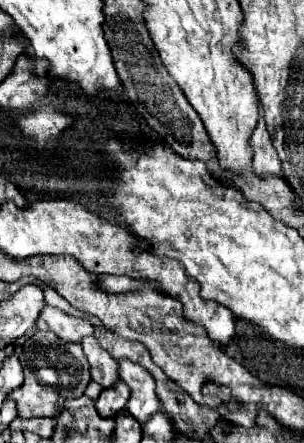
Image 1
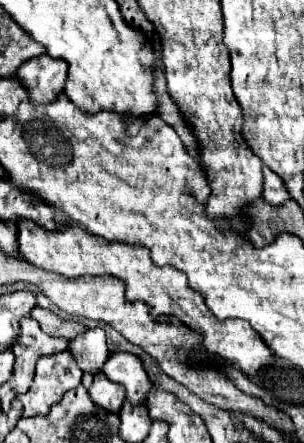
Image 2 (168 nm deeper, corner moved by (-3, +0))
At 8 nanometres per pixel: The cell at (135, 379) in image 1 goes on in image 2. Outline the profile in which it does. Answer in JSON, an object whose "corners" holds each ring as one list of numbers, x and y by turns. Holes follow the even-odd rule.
{"corners":[[113,352,103,366,103,374,125,386,127,400,131,404,143,404,151,390,151,380,143,368,143,362,129,352]]}

